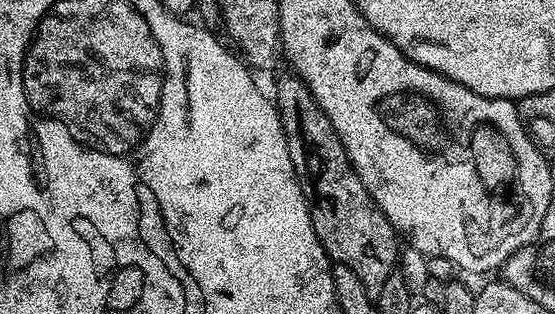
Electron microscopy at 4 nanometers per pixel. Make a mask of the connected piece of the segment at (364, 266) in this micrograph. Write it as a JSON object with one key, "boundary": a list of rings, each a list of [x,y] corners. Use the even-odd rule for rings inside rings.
{"boundary":[[[287,74],[276,83],[274,102],[286,133],[296,178],[305,192],[310,193],[314,233],[328,258],[333,263],[346,265],[346,269],[353,271],[358,281],[366,285],[368,294],[375,297],[382,285],[386,285],[386,277],[397,270],[398,236],[352,168],[338,133],[334,133],[330,117],[326,117],[299,75]]]}

